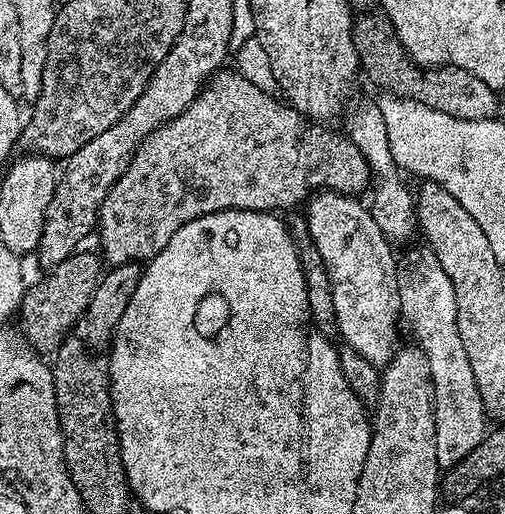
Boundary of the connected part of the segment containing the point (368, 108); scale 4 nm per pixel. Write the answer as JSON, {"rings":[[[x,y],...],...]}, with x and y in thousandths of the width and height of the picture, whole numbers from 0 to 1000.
{"rings":[[[715,198],[707,208],[701,204],[689,216],[687,232],[687,267],[715,290],[725,309],[731,313],[731,329],[743,340],[747,354],[747,372],[739,377],[739,393],[735,391],[735,407],[739,411],[739,426],[743,436],[750,436],[750,451],[758,451],[758,459],[774,475],[786,471],[808,473],[820,453],[830,447],[826,430],[826,411],[822,407],[822,377],[810,362],[800,354],[798,333],[782,319],[782,304],[774,304],[774,288],[766,272],[766,241],[758,233],[758,218],[752,204],[741,198]]]}

